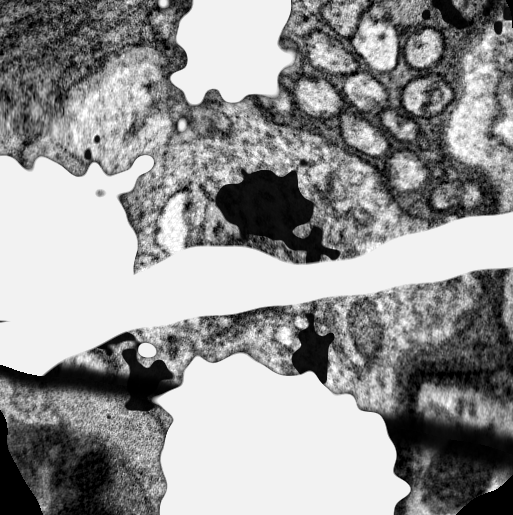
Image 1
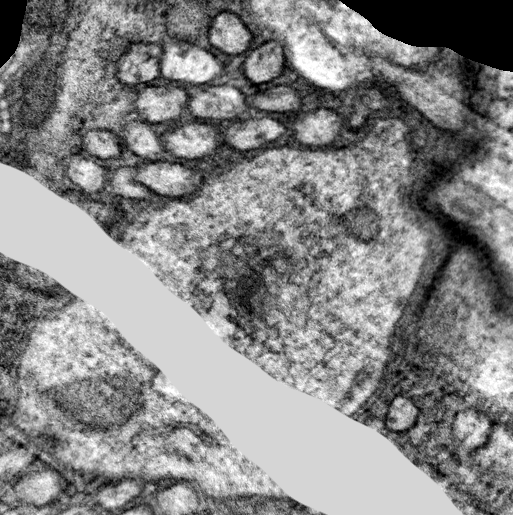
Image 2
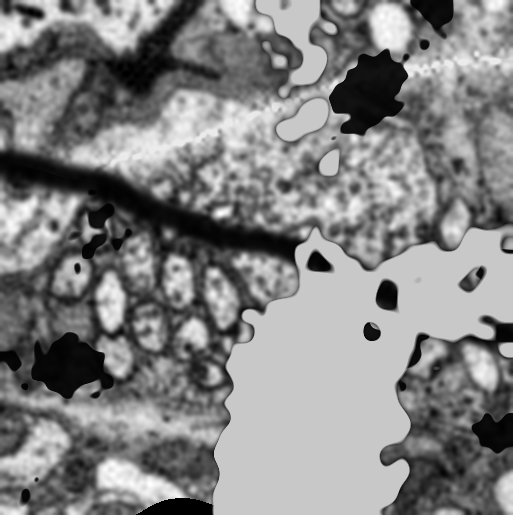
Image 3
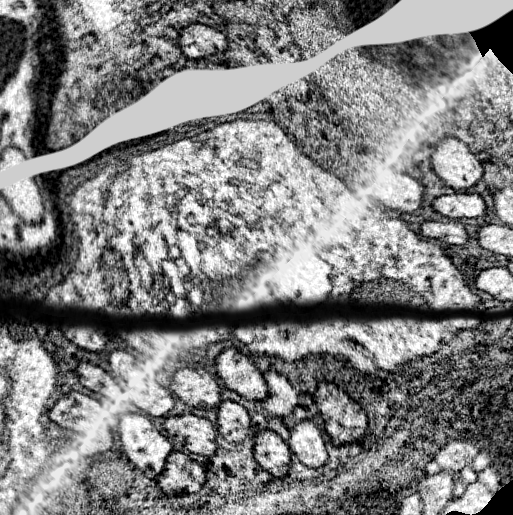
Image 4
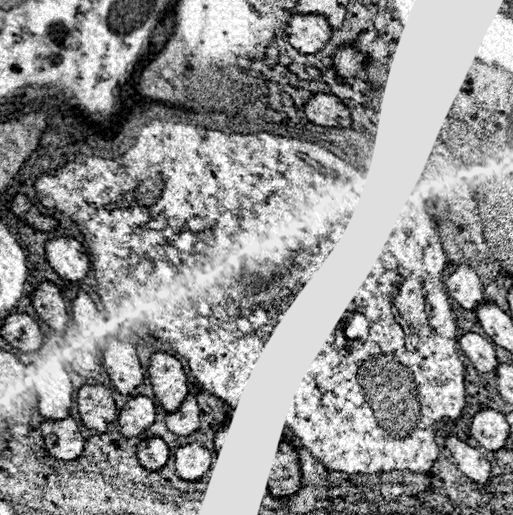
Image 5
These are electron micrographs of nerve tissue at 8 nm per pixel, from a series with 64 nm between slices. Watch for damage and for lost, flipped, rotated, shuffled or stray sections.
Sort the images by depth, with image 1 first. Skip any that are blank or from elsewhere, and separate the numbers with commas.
1, 4, 2, 5, 3

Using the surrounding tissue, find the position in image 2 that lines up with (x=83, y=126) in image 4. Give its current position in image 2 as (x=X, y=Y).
(x=440, y=294)

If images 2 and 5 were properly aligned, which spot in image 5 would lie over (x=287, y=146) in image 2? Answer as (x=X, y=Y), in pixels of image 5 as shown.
(x=95, y=290)

